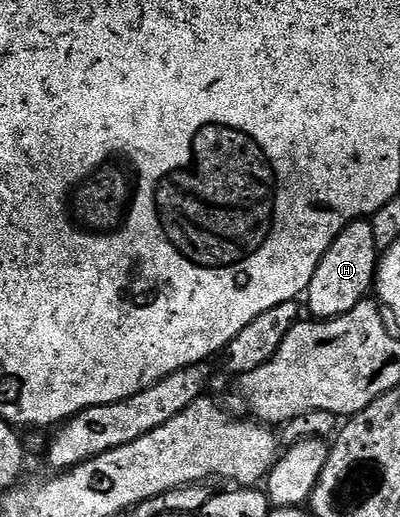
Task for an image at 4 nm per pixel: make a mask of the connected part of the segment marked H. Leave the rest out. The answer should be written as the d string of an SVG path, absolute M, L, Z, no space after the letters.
M358 219L349 223L332 241L328 253L316 265L316 273L312 273L310 288L306 290L304 302L310 306L315 320L335 319L352 309L371 294L376 283L376 272L380 258L380 249L376 245L376 237L372 237L372 225L366 219Z

